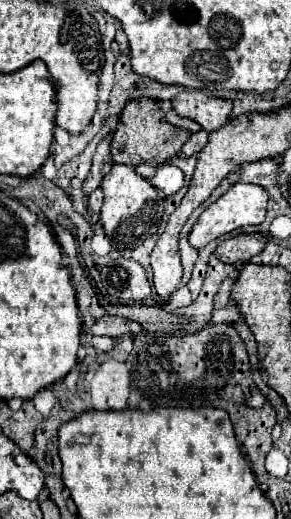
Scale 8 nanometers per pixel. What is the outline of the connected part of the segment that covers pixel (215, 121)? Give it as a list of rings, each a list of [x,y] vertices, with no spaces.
[[[187,90],[177,94],[171,100],[171,108],[181,116],[197,122],[203,130],[219,130],[221,126],[227,124],[229,112],[231,112],[231,102],[221,100],[221,98],[211,98],[205,96],[203,92],[197,90]]]

